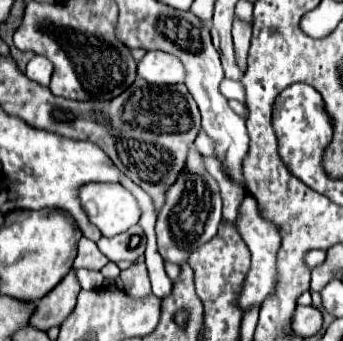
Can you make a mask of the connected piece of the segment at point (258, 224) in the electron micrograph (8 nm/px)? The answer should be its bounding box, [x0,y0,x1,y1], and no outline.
[235,190,281,312]

